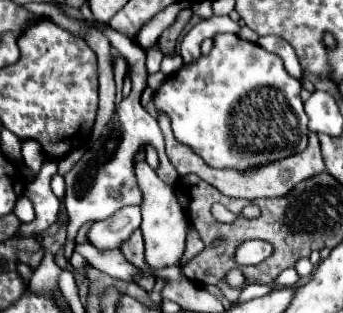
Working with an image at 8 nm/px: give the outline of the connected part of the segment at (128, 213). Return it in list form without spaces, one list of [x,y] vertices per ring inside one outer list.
[[[123,207],[115,215],[95,221],[87,233],[89,241],[99,249],[119,249],[119,245],[141,225],[141,207]]]

